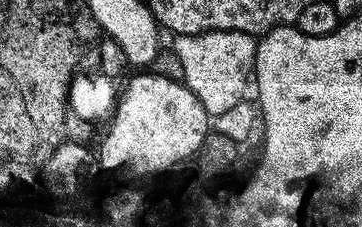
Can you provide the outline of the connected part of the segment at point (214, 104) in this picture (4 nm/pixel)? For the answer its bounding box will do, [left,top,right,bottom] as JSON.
[172,30,257,118]

